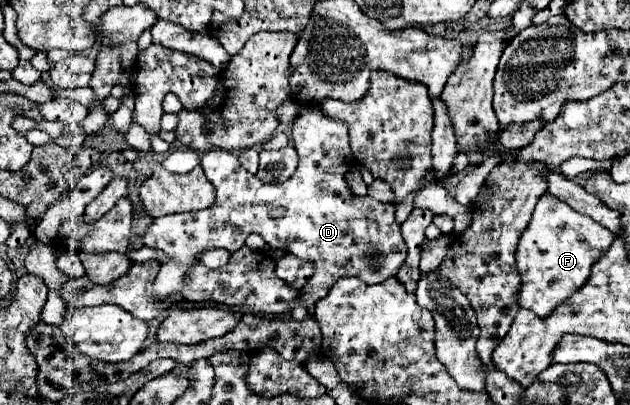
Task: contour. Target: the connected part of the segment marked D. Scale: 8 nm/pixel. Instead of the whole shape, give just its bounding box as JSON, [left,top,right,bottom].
[142,107,406,303]

